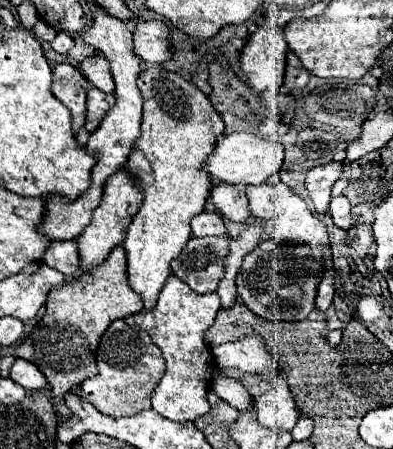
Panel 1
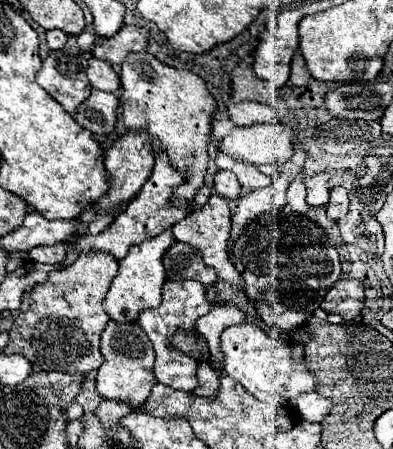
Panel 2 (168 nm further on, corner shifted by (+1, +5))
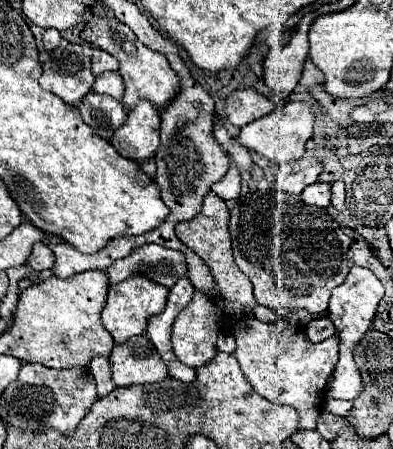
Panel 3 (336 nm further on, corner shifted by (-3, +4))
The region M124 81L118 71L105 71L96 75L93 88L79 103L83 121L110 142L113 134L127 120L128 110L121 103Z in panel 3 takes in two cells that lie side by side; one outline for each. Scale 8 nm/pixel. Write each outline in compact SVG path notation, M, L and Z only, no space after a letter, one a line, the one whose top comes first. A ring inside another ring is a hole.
M105 71L96 75L92 90L120 100L124 95L124 81L118 71Z
M93 90L82 99L78 108L86 125L107 142L110 142L113 134L125 123L128 115L128 110L123 108L121 100Z

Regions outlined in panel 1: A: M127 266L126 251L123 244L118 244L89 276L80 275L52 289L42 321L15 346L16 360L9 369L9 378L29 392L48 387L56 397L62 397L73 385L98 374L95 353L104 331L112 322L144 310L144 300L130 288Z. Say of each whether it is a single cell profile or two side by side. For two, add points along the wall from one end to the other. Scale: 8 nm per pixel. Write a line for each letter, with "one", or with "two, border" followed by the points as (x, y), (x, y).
A: two, border (16, 358), (20, 357), (29, 360), (44, 375), (48, 386)

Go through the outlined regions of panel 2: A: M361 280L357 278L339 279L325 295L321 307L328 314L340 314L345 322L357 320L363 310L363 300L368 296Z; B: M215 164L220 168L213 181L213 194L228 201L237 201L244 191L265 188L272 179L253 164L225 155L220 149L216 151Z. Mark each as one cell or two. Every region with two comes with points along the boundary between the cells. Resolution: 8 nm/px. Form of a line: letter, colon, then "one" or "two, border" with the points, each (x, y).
A: one
B: two, border (220, 169), (228, 169), (236, 177), (244, 190)

